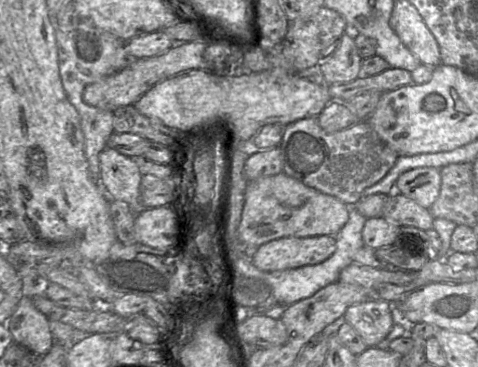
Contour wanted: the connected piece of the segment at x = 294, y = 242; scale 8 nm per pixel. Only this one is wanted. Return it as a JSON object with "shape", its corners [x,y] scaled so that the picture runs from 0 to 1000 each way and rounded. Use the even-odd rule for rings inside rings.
{"shape":[[[695,640],[592,646],[540,670],[527,714],[548,738],[588,738],[665,719],[688,703],[701,676]]]}

